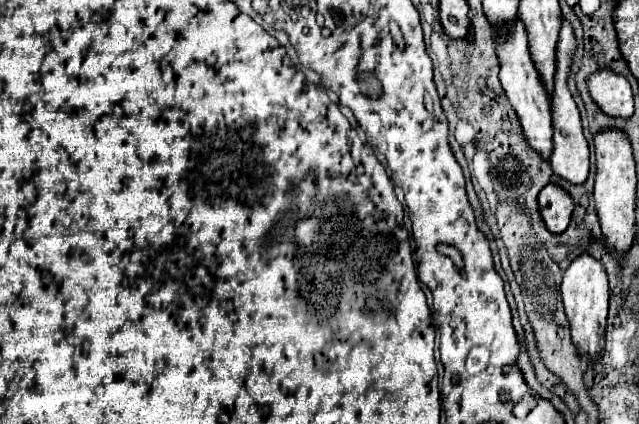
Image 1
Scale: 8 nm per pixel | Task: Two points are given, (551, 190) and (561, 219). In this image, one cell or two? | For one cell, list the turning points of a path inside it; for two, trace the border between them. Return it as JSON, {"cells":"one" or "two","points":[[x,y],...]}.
{"cells":"one","points":[[562,218]]}

